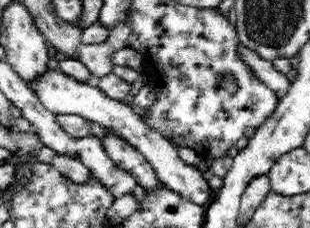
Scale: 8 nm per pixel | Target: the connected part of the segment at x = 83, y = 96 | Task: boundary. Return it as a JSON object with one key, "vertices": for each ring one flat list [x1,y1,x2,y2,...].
{"vertices":[[54,70,48,72,38,86,30,85,30,88,34,89,38,100,54,116,80,115,84,120,106,127,107,135,101,139,104,151,120,169,127,171,136,179,136,184,143,187,146,194,161,187,177,192,182,198,196,205,208,207,215,201,216,191,210,189,200,168,185,163,178,156,176,146,162,133,148,127,145,120,135,113,130,105,108,98,100,89,90,86,88,82,77,81]]}

